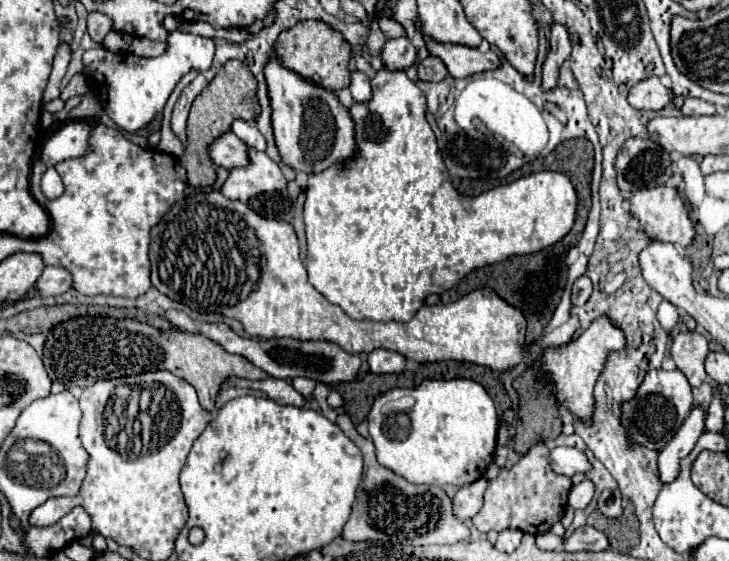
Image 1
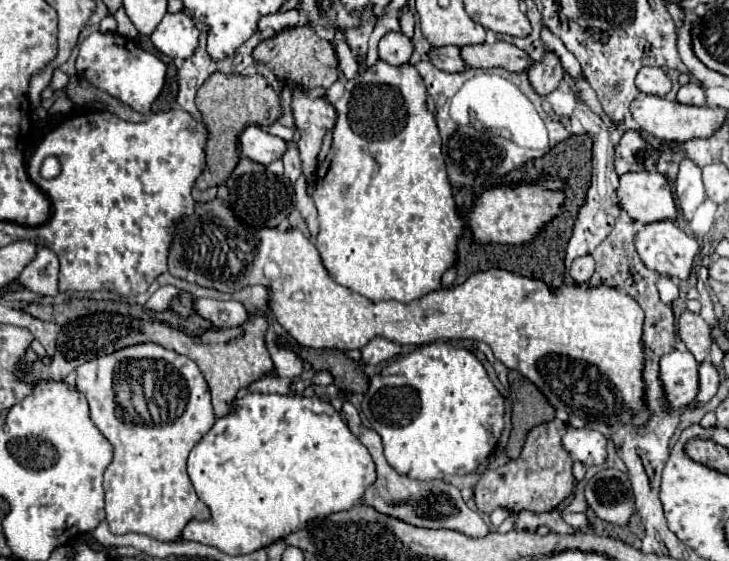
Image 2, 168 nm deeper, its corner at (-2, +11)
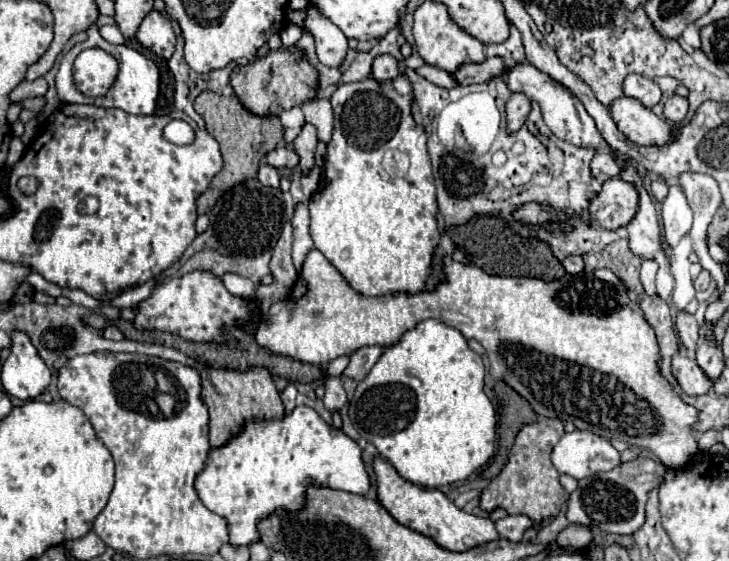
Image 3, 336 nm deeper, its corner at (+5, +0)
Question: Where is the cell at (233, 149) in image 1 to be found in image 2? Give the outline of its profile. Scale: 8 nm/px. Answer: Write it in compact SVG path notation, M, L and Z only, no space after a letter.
M251 125L239 135L239 147L241 147L243 157L267 165L267 163L283 157L287 143L283 139Z

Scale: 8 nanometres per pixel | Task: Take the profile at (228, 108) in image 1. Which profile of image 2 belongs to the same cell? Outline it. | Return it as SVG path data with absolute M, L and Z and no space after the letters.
M213 73L197 93L197 107L203 115L203 123L209 129L207 141L207 167L197 179L197 189L209 189L223 185L233 169L239 163L239 133L247 125L273 125L281 117L279 93L273 93L273 87L267 83L263 75L255 77L237 77L237 75L221 75Z

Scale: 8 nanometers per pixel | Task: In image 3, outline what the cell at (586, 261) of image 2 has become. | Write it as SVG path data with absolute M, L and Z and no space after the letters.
M568 256L568 260L564 260L562 266L566 268L568 274L580 274L584 270L584 262L580 256Z

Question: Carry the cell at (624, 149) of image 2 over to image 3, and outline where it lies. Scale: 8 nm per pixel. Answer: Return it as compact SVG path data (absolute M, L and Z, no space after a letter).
M598 152L592 160L592 176L598 178L600 182L606 182L610 178L616 178L620 176L622 172L622 166L616 162L614 154L608 154L608 152Z

